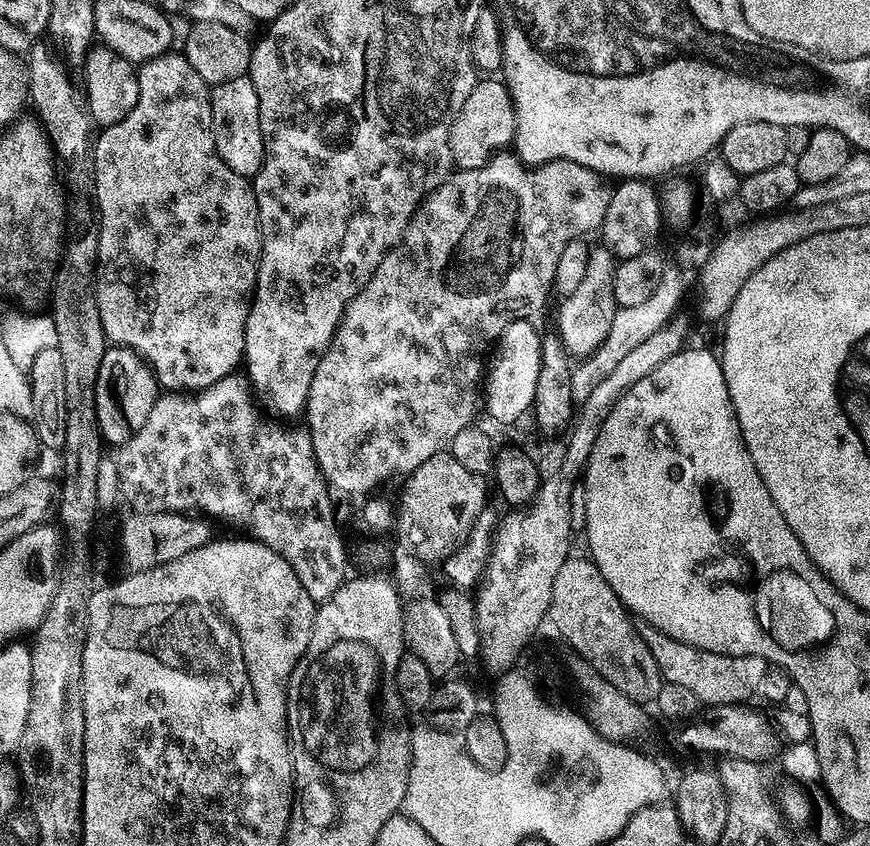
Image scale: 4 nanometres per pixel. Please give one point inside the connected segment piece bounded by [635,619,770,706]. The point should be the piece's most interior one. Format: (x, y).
(713, 678)

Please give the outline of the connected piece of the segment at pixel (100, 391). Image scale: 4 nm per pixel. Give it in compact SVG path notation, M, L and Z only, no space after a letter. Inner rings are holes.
M110 346L102 354L102 366L98 366L96 387L96 413L100 435L108 446L119 446L133 436L150 418L158 395L156 375L147 360L133 348Z

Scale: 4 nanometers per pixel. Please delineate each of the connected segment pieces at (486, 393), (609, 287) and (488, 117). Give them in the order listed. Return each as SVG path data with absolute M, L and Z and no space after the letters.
M519 320L506 328L500 339L494 345L490 363L486 368L486 379L482 384L482 404L488 407L488 412L500 424L512 424L530 412L530 390L536 386L536 369L540 366L541 333L536 333L532 320Z
M596 246L592 248L590 263L586 265L586 275L574 289L574 294L563 297L559 301L560 313L556 316L556 328L560 341L569 357L585 358L598 350L610 331L610 324L616 312L614 298L614 270L618 261L607 248Z
M484 78L474 86L470 98L452 121L448 135L448 146L452 151L452 162L457 169L477 168L491 160L501 150L513 143L516 134L516 111L507 83L500 78Z

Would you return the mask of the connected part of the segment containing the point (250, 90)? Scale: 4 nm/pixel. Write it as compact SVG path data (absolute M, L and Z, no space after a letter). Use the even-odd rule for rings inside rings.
M248 75L234 78L234 82L215 85L211 93L212 137L222 162L226 162L234 174L254 178L264 164L264 143L258 122L258 90L254 90L254 82Z

